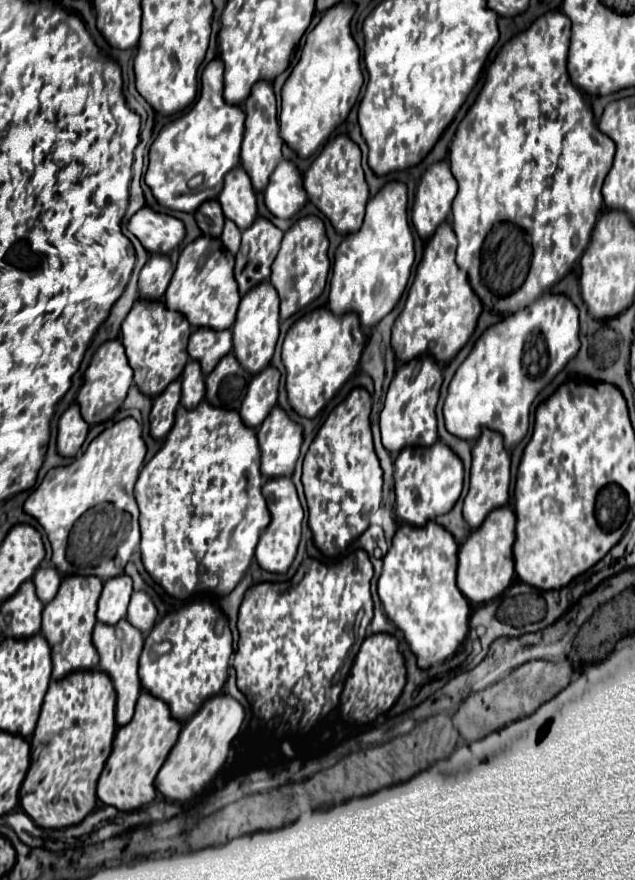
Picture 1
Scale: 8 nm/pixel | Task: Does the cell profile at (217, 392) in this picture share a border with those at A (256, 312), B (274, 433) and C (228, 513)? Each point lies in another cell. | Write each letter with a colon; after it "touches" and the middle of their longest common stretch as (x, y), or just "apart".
A: touches (240, 364)
B: apart
C: touches (219, 407)

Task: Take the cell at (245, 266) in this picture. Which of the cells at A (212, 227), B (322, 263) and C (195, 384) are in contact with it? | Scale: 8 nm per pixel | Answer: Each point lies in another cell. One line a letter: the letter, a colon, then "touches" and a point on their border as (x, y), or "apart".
A: apart
B: touches (275, 257)
C: apart

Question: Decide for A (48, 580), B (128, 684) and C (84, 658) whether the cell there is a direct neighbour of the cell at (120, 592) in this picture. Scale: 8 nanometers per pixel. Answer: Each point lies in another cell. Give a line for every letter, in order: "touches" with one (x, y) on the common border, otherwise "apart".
A: apart
B: touches (111, 624)
C: touches (97, 602)

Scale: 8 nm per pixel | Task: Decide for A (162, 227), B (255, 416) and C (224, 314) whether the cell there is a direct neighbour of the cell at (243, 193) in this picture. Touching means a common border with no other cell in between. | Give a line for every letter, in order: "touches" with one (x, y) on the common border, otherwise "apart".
A: apart
B: apart
C: apart

